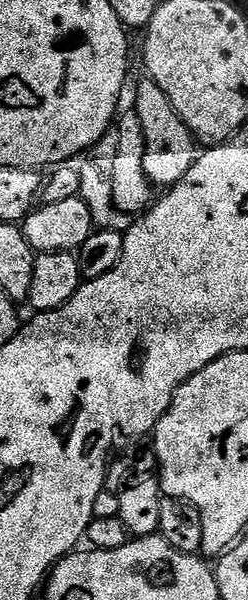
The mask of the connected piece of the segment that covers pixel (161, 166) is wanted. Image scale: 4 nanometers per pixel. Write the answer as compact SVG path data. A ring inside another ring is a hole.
M145 76L142 79L137 86L135 112L139 116L145 141L143 166L154 187L170 188L183 180L187 172L191 172L191 166L195 164L199 153L199 143L187 124L183 124L179 112L175 112L171 100L167 100L167 92L163 92L163 88L159 88L159 84L155 84L152 78Z

